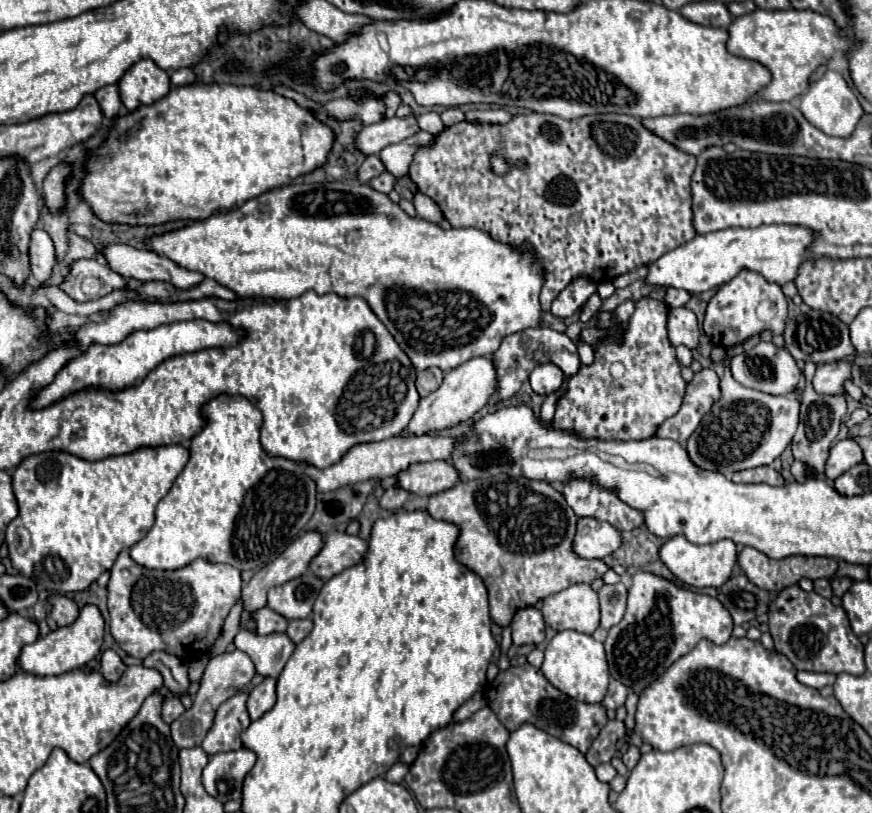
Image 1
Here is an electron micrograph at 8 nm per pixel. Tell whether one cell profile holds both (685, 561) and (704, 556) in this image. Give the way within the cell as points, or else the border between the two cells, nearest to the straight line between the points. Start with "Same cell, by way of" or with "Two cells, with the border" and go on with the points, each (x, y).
Same cell, by way of (694, 556)

